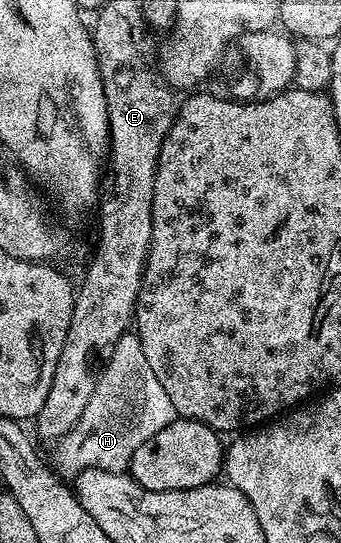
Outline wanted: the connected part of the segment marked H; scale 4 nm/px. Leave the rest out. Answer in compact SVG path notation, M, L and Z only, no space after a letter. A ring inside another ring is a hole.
M126 331L122 334L108 350L107 357L109 362L96 378L94 393L76 428L52 446L51 465L62 478L76 478L82 469L128 470L131 455L135 455L137 448L151 439L151 435L178 420L167 391L163 391L151 367L147 367L147 359L136 332ZM132 409L137 410L130 415L129 421L125 421L125 416Z

